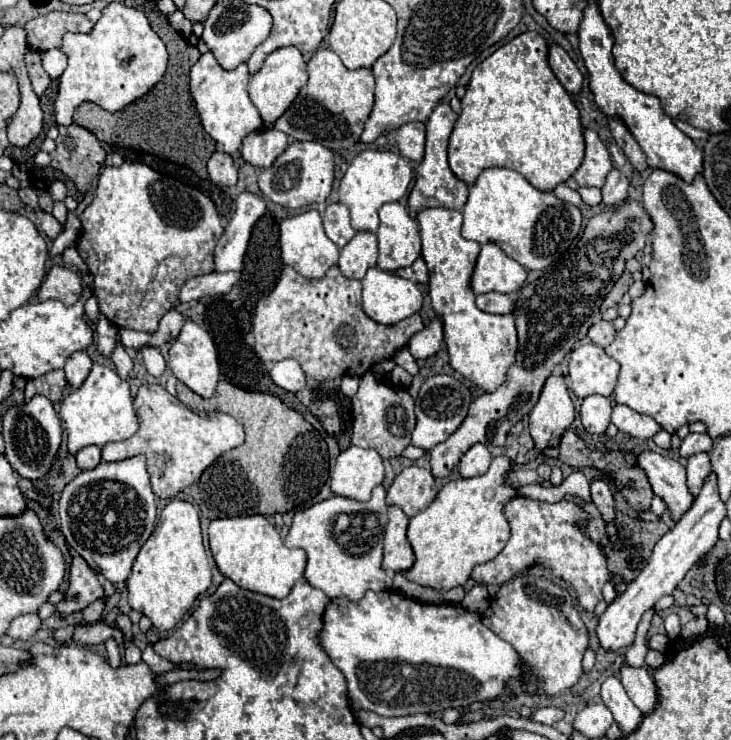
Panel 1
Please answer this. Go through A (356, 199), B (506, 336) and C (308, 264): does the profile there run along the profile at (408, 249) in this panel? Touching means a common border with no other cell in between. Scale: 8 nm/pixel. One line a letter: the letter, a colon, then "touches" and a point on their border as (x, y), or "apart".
A: touches (378, 211)
B: touches (419, 235)
C: apart

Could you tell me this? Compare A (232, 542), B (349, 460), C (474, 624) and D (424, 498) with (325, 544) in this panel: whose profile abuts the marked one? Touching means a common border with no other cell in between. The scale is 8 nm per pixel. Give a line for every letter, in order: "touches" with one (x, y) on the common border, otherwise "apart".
A: touches (301, 549)
B: touches (358, 500)
C: touches (363, 596)
D: touches (385, 498)

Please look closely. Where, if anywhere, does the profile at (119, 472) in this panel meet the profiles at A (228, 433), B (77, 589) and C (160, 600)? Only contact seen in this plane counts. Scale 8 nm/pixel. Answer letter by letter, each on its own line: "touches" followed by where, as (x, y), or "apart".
A: touches (145, 468)
B: touches (83, 558)
C: touches (137, 554)

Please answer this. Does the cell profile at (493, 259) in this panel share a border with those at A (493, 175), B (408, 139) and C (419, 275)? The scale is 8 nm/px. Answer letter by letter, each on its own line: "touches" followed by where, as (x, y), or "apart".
A: touches (508, 255)
B: apart
C: apart

